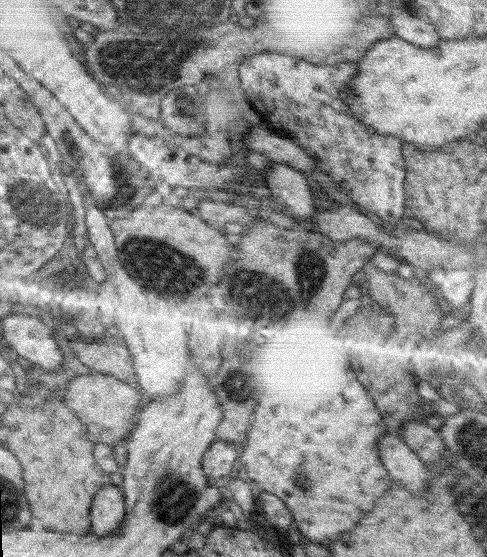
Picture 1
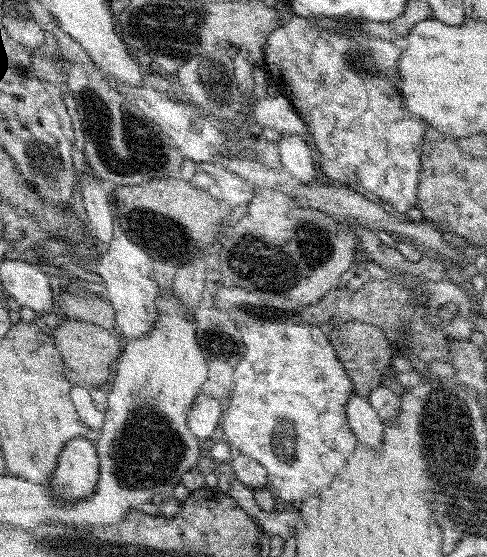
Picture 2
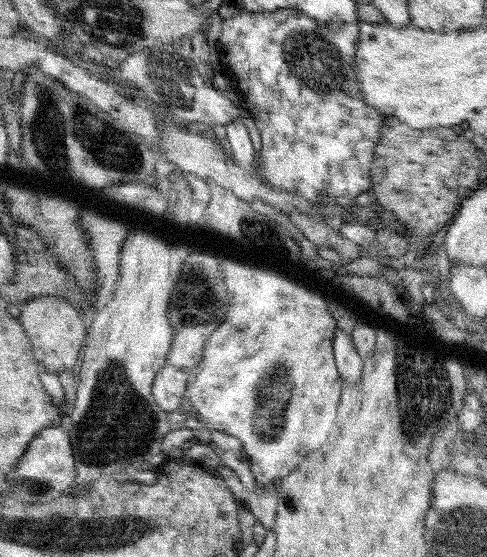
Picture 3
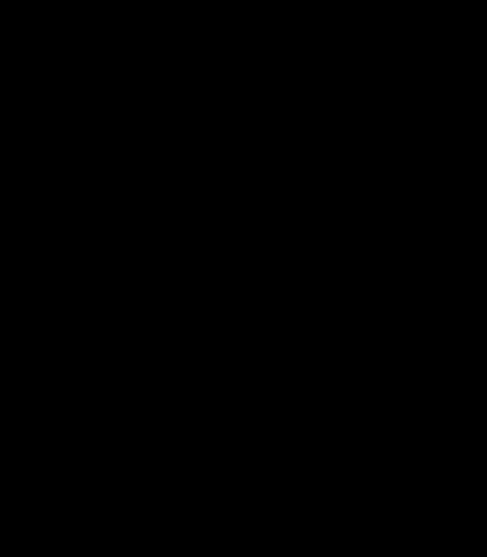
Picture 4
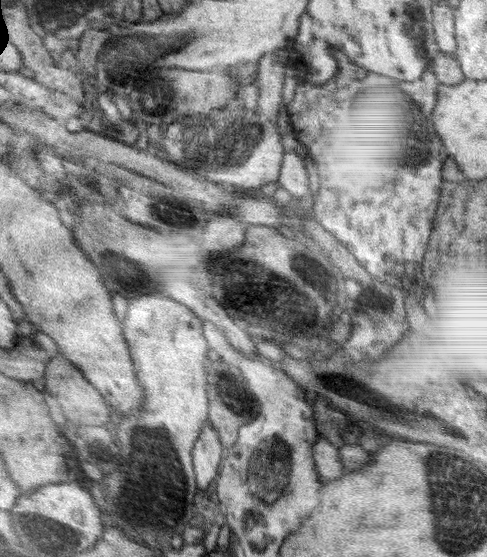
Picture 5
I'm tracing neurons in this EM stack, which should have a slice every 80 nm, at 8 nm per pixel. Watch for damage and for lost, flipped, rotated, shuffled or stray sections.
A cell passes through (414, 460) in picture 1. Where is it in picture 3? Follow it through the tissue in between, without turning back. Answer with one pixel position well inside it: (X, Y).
(351, 366)

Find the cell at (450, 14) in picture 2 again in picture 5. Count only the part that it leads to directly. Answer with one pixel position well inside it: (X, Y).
(443, 28)

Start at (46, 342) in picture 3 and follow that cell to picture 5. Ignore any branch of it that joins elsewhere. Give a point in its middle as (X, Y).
(83, 406)

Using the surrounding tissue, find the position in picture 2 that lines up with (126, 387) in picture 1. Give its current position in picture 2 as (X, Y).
(110, 338)

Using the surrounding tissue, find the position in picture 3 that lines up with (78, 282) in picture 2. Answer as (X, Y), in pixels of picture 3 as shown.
(44, 245)

